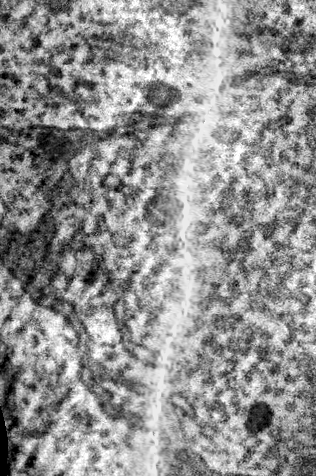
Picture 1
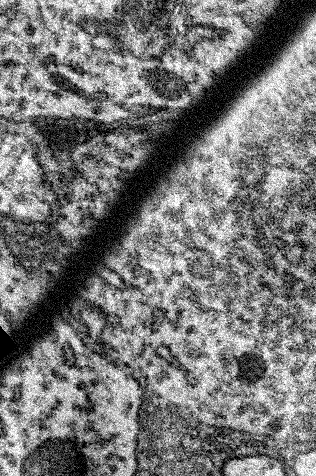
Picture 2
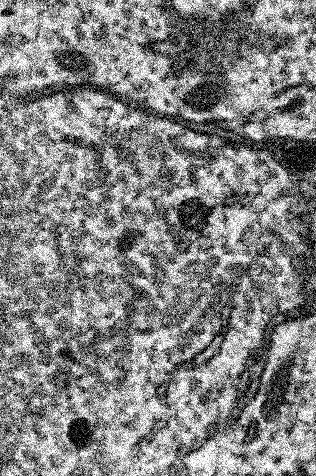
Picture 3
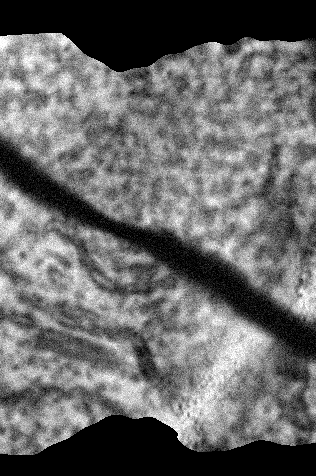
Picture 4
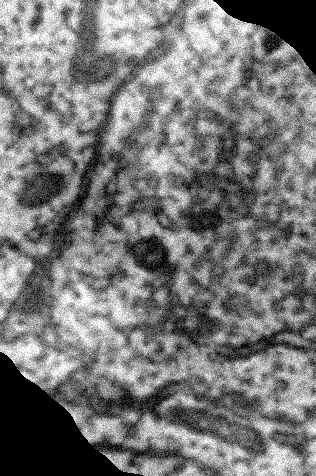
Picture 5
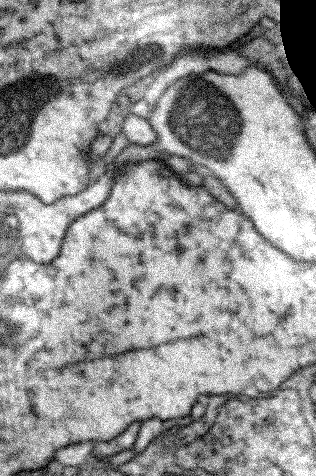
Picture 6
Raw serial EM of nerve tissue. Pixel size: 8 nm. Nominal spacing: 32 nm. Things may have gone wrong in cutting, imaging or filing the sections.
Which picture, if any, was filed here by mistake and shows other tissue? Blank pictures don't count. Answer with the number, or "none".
6

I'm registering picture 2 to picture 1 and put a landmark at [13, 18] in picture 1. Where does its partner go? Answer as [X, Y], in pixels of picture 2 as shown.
[3, 4]

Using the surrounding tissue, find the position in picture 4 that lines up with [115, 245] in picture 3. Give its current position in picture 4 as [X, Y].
[166, 227]

